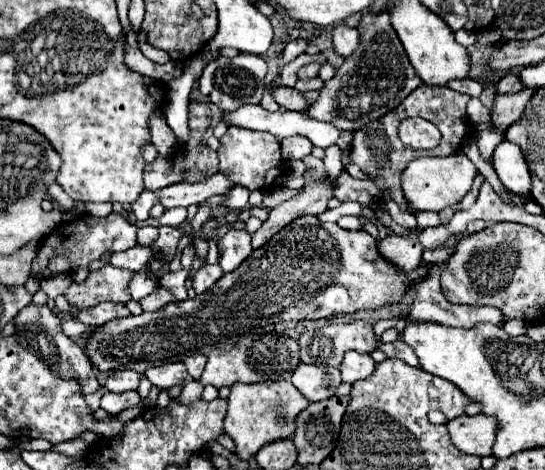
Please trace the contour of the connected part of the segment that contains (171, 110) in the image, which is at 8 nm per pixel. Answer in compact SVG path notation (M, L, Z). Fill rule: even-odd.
M194 59L190 63L190 67L184 69L182 77L176 81L168 83L168 91L166 91L166 121L170 125L170 129L174 131L176 139L180 143L186 143L190 139L190 127L188 127L188 103L190 103L190 91L192 91L192 83L196 77L200 77L202 69L204 69L206 61L202 59Z

